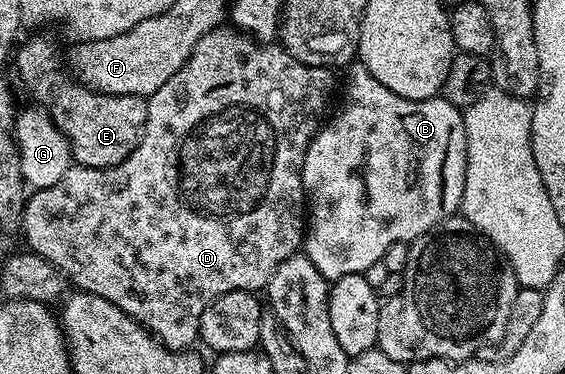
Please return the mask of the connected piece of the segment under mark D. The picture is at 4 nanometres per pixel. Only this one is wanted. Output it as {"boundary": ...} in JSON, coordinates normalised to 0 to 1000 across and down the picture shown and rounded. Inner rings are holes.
{"boundary":[[[419,78],[400,80],[372,83],[354,99],[333,163],[326,163],[326,174],[319,174],[319,184],[312,184],[312,195],[304,195],[304,206],[297,206],[297,217],[290,217],[290,227],[283,227],[283,238],[264,257],[251,374],[219,433],[207,436],[204,447],[124,444],[113,473],[99,484],[99,495],[65,503],[44,535],[35,588],[35,615],[46,626],[44,658],[55,674],[108,725],[136,775],[184,794],[184,805],[198,805],[205,826],[239,853],[301,939],[326,939],[352,914],[354,848],[361,826],[375,816],[375,805],[382,805],[382,794],[396,794],[396,783],[412,778],[462,781],[476,757],[481,730],[488,730],[496,698],[529,679],[538,650],[538,409],[579,305],[577,273],[582,270],[584,241],[591,233],[591,211],[584,203],[589,201],[586,182],[554,179],[517,152],[497,123],[478,126],[485,120],[458,110]]]}

